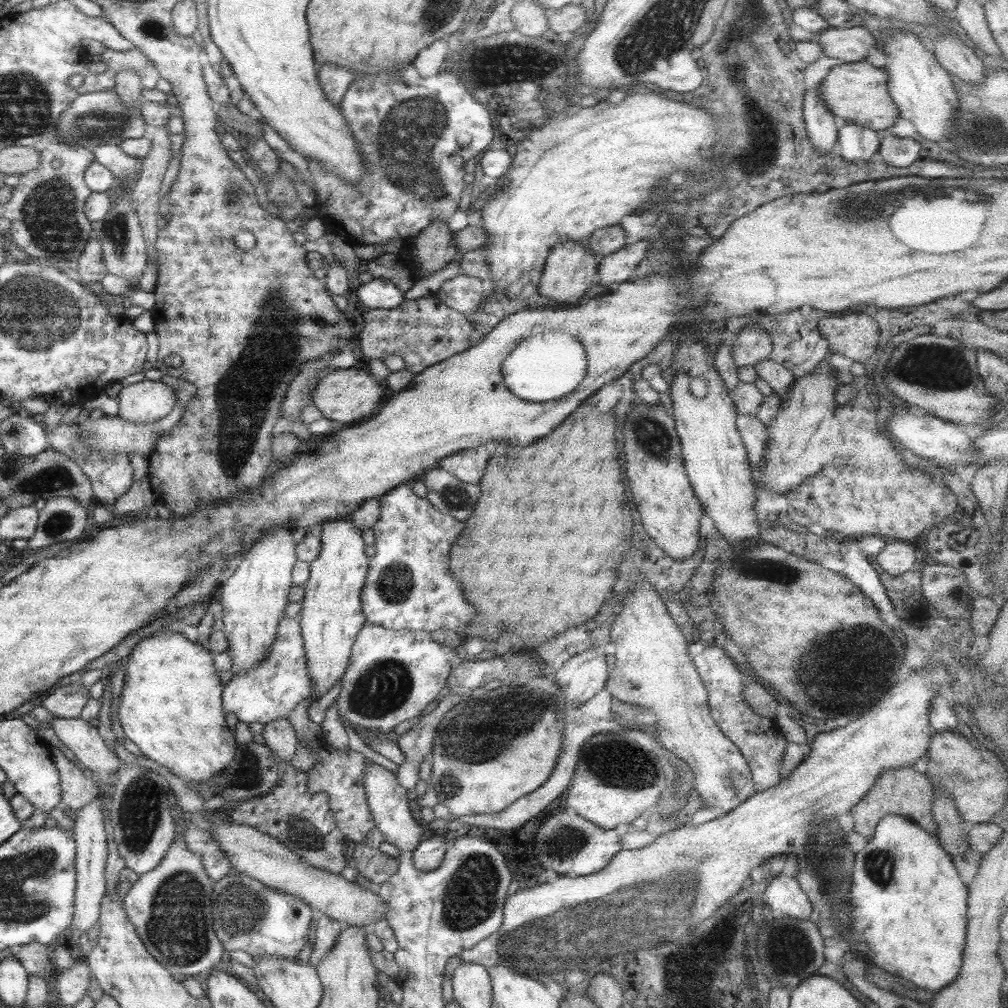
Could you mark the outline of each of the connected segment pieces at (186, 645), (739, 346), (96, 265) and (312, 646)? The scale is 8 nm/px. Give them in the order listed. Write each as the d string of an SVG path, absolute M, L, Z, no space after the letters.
M170 630L150 631L146 637L144 637L136 647L128 654L128 658L123 660L125 666L125 674L123 681L123 690L121 700L119 702L118 717L120 724L124 730L125 738L130 739L138 748L140 753L145 758L153 760L159 766L166 768L171 774L174 774L177 778L180 778L186 783L195 781L202 784L203 781L208 781L214 776L220 775L233 761L237 750L237 743L235 740L235 734L230 731L230 728L226 724L224 709L222 706L221 694L224 690L223 684L218 677L218 671L214 667L213 654L198 642L192 642L182 633L170 632Z
M759 322L745 327L732 343L732 358L737 368L755 366L767 359L773 349L772 339L759 326Z
M95 235L88 240L86 248L76 261L81 286L88 287L88 284L100 283L105 276L108 276L102 261L102 244Z
M346 515L326 521L321 526L321 551L310 563L308 582L303 588L300 631L312 677L310 697L314 698L322 697L342 680L356 635L367 622L362 610L361 592L366 582L371 549L350 518L351 515Z

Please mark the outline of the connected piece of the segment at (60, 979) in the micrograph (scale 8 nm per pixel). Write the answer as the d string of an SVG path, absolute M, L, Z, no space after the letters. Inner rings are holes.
M84 959L64 971L56 972L52 982L55 1004L74 1006L84 998L90 986L90 967Z

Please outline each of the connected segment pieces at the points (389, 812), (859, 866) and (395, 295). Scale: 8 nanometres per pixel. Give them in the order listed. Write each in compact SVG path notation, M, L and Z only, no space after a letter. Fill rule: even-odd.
M367 760L364 789L366 789L369 812L385 841L394 844L400 851L413 851L421 843L422 826L412 816L408 791L397 782L394 772Z
M888 815L884 816L876 826L874 834L868 840L865 847L862 847L858 853L854 854L853 874L851 881L851 889L849 890L850 904L852 904L852 913L850 913L850 936L856 942L866 942L868 944L868 958L872 965L882 968L894 976L900 976L908 982L912 982L915 988L926 990L926 992L938 992L944 987L956 980L960 966L962 964L962 954L964 952L965 936L967 932L967 894L966 884L962 882L954 863L953 857L940 846L940 842L936 835L928 834L926 830L920 828L916 823L904 818L904 816Z
M374 279L355 288L360 302L367 308L398 308L405 302L403 292L393 284L393 280Z

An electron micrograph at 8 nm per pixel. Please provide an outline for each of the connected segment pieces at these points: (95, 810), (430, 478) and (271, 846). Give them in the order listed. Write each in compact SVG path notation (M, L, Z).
M99 797L88 807L82 808L77 813L77 818L74 824L74 842L75 842L75 869L76 869L76 891L74 897L74 913L72 914L72 922L68 926L68 935L75 930L88 932L96 922L99 921L100 905L102 897L106 894L106 876L104 867L107 864L108 856L107 844L108 836L104 829L104 816L100 806L102 800Z
M434 468L424 473L420 480L427 488L427 499L440 512L452 515L463 523L470 514L474 514L476 500L480 498L480 488L478 488L478 485L462 482L448 471L440 468Z
M227 822L226 825L212 824L210 833L218 841L220 849L228 855L233 873L258 880L267 888L300 897L310 908L319 910L320 914L327 914L344 927L356 925L370 930L377 921L386 919L386 904L376 892L358 887L341 875L306 864L280 840L256 828Z

